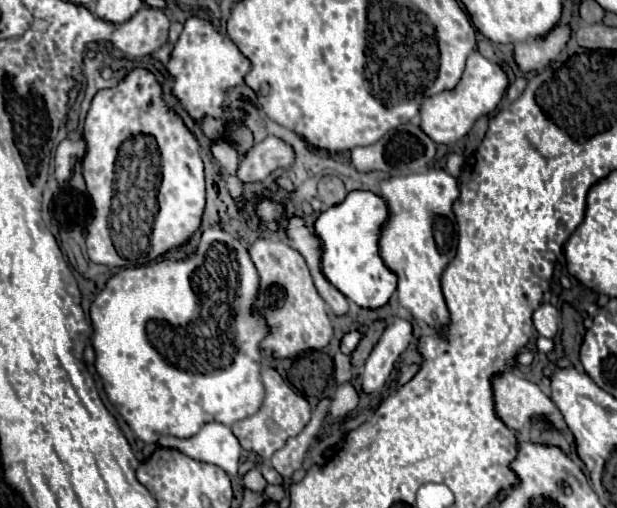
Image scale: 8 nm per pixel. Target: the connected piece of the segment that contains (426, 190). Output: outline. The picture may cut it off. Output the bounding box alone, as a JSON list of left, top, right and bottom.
[379,169,459,329]

